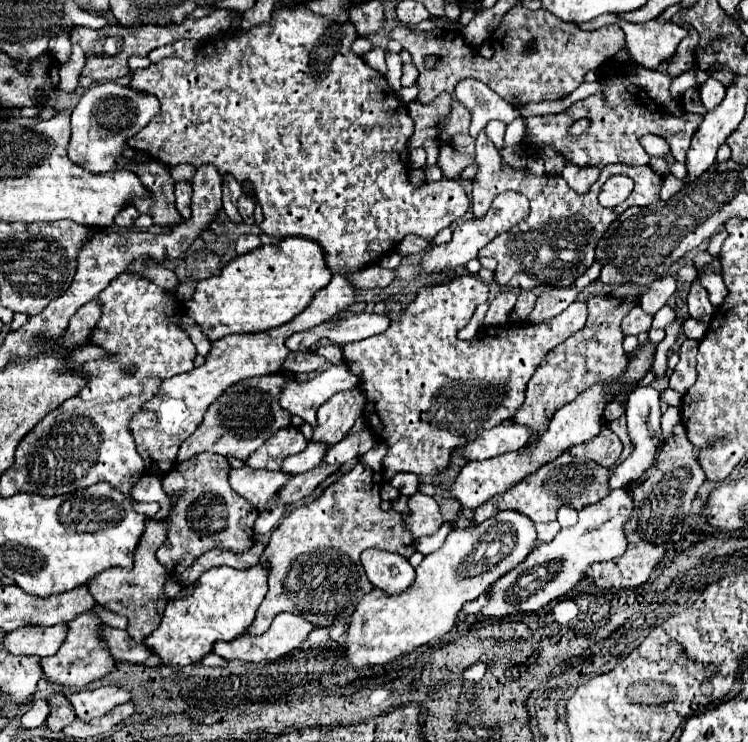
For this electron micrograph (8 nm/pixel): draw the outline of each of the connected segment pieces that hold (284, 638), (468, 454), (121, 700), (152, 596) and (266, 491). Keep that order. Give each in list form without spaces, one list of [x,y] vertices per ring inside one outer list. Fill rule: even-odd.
[[[283,612],[279,616],[275,616],[271,628],[263,634],[263,636],[239,636],[231,642],[217,642],[213,646],[213,652],[219,654],[221,658],[225,660],[241,660],[241,662],[265,662],[265,660],[277,660],[285,654],[289,654],[291,650],[295,650],[301,642],[307,640],[309,632],[315,630],[315,626],[311,626],[311,622],[307,622],[305,618],[301,616],[295,616],[295,614],[289,614],[289,612]]]
[[[501,424],[491,430],[485,430],[477,440],[463,446],[463,454],[469,460],[485,460],[493,456],[501,456],[507,452],[517,450],[519,446],[525,446],[531,440],[533,430],[529,426],[517,426],[517,424]]]
[[[101,686],[95,690],[81,690],[81,692],[69,694],[67,700],[73,706],[73,710],[81,722],[91,722],[93,718],[105,716],[115,706],[129,702],[131,696],[123,688]]]
[[[149,520],[147,528],[141,536],[141,542],[135,550],[135,566],[133,570],[123,570],[123,568],[111,568],[105,570],[103,574],[95,576],[87,588],[91,592],[91,596],[95,598],[95,602],[111,612],[117,612],[121,616],[127,618],[127,634],[135,640],[135,642],[143,642],[147,638],[147,634],[151,634],[157,626],[159,620],[163,616],[163,610],[167,606],[167,596],[163,592],[163,586],[167,582],[167,570],[163,570],[163,566],[159,564],[155,552],[157,548],[165,542],[167,538],[167,520]]]
[[[243,466],[239,470],[229,472],[231,488],[249,500],[257,510],[265,510],[265,504],[275,496],[275,492],[289,480],[287,474],[271,472],[271,470],[253,470]]]

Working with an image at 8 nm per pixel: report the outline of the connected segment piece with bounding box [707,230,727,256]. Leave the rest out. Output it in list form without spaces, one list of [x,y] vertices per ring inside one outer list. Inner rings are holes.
[[[721,230],[721,232],[717,232],[717,234],[711,238],[707,252],[709,252],[709,254],[715,254],[715,256],[719,256],[719,250],[721,250],[721,246],[723,246],[725,238],[727,238],[727,230]]]

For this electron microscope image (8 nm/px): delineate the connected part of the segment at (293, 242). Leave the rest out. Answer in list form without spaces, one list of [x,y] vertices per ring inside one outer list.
[[[283,238],[275,246],[261,246],[233,258],[221,274],[199,282],[189,300],[187,316],[201,326],[211,342],[235,332],[265,332],[291,322],[329,280],[331,272],[319,244],[307,238]]]

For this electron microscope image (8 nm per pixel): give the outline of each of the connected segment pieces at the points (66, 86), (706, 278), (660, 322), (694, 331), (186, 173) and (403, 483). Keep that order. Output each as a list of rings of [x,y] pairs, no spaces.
[[[75,44],[69,62],[59,66],[59,88],[63,92],[67,92],[67,94],[73,94],[75,92],[75,88],[79,86],[79,74],[81,74],[81,68],[83,66],[85,66],[85,54]]]
[[[704,272],[700,277],[700,283],[707,290],[712,305],[716,308],[721,306],[727,296],[722,276],[714,272]]]
[[[663,306],[653,320],[653,328],[665,328],[669,322],[673,322],[677,318],[677,308],[673,306]]]
[[[685,320],[683,324],[683,330],[685,330],[685,336],[691,338],[691,340],[701,340],[707,332],[707,326],[703,322],[697,322],[697,320]]]
[[[179,164],[179,166],[171,168],[171,176],[173,176],[173,180],[177,180],[177,182],[181,182],[181,180],[185,180],[185,182],[193,182],[195,170],[193,170],[191,164]]]
[[[397,474],[393,480],[391,480],[391,486],[395,486],[403,496],[411,496],[419,490],[419,476],[415,474]]]

